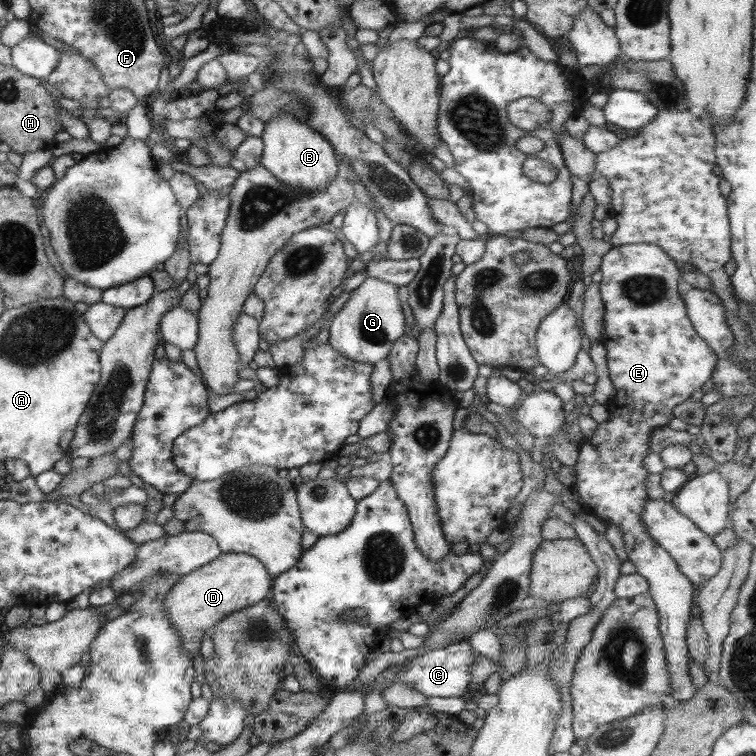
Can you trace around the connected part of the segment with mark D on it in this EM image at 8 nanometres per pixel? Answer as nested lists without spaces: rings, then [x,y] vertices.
[[[221,553],[199,568],[180,575],[163,598],[163,611],[171,621],[181,647],[194,660],[202,634],[211,634],[217,621],[235,611],[269,598],[272,579],[257,557],[249,553]]]

